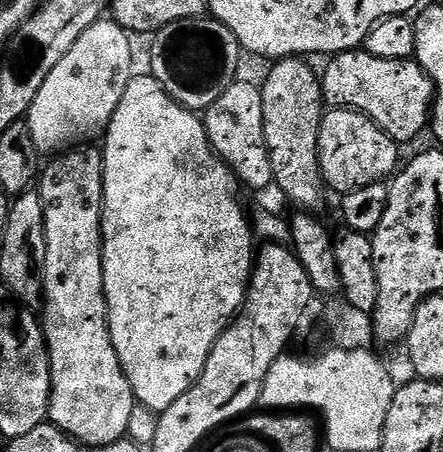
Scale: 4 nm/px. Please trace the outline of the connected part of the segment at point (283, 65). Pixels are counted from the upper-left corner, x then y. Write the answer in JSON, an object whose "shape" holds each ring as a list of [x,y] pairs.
{"shape":[[[302,57],[280,59],[266,75],[266,84],[261,84],[264,105],[264,139],[270,150],[273,186],[279,187],[292,202],[306,213],[317,212],[322,203],[324,180],[318,160],[318,138],[324,114],[322,84],[319,76]]]}

